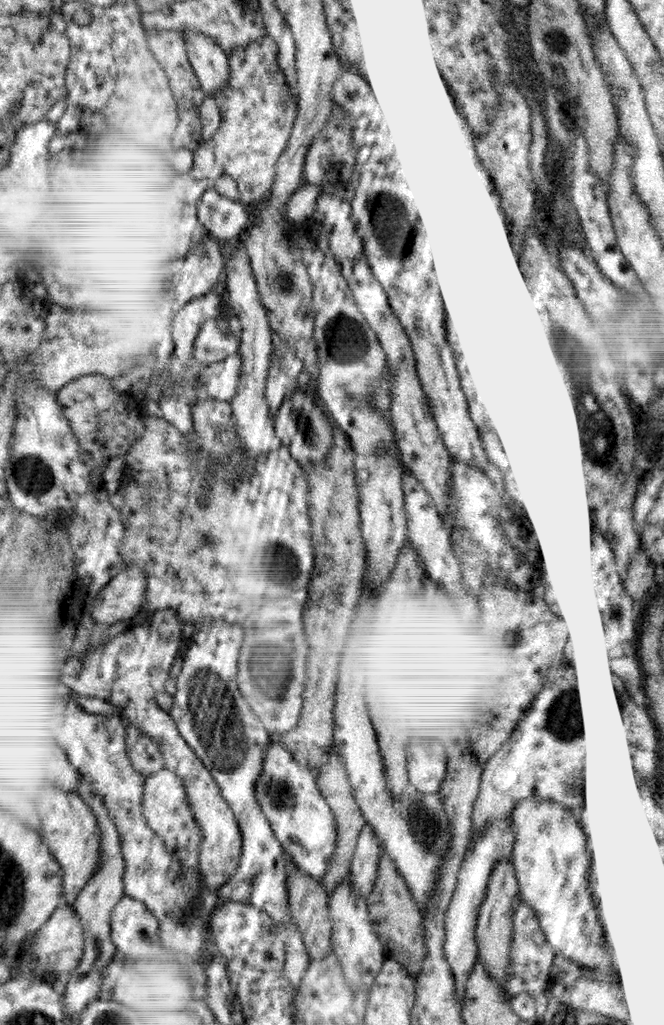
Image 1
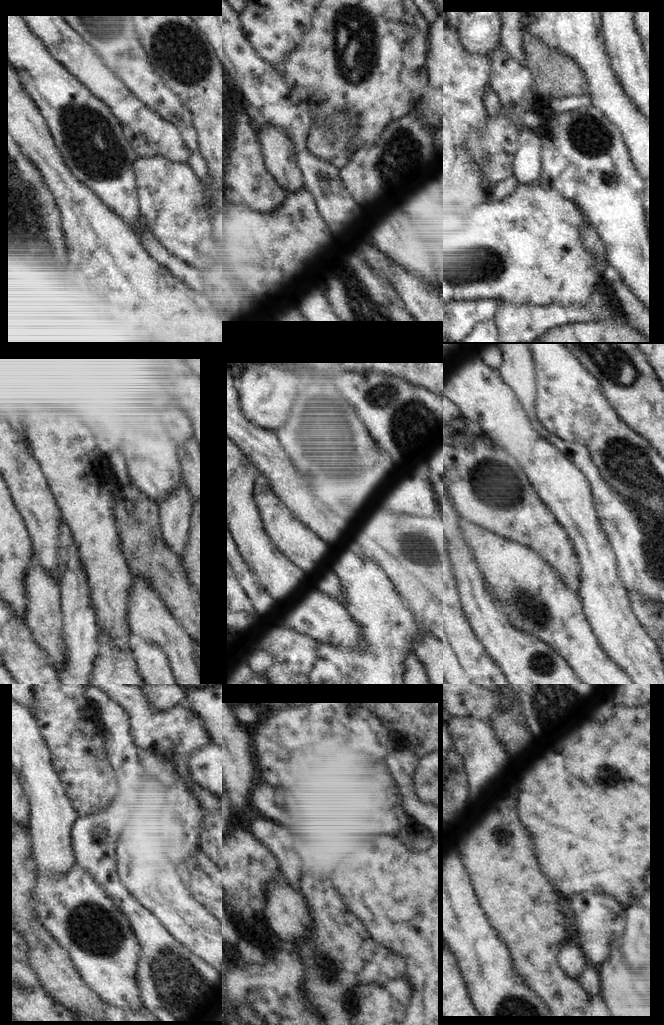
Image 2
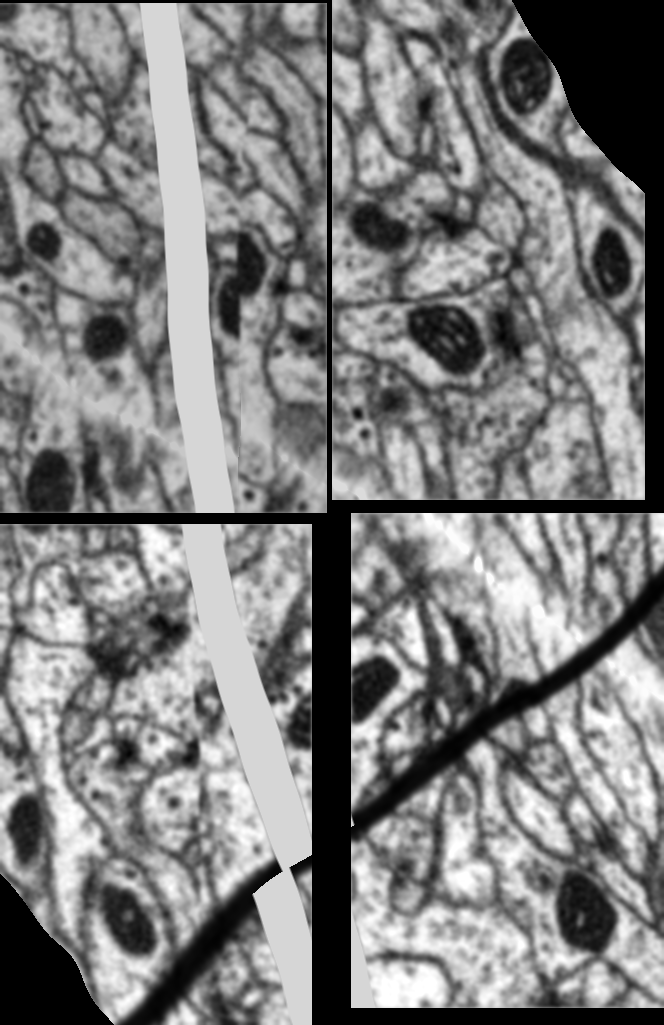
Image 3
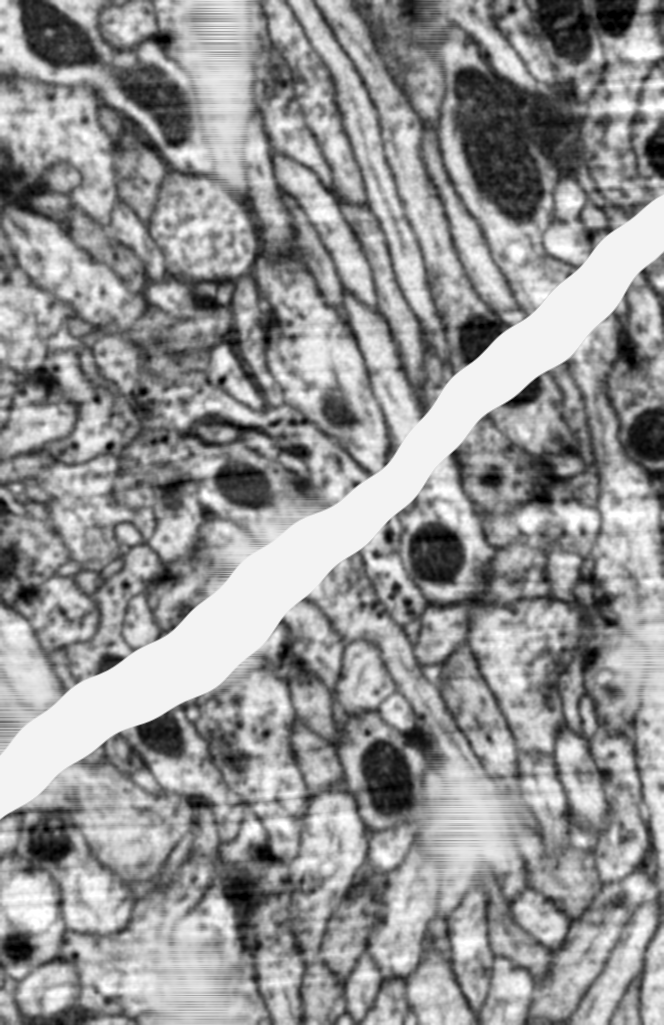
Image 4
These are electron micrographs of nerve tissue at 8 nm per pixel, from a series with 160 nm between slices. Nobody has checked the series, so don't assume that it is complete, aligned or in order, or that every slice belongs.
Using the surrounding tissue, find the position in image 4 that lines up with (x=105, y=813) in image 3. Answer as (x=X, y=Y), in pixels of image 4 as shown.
(x=24, y=428)

